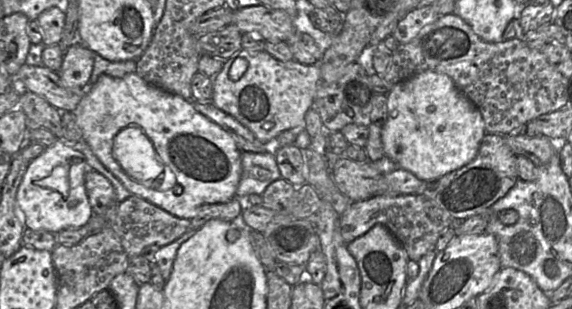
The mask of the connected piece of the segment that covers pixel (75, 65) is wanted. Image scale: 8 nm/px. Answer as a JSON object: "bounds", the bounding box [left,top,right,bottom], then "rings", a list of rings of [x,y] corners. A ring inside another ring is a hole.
{"bounds":[60,44,94,90],"rings":[[[83,44],[72,45],[64,52],[60,78],[71,90],[86,90],[94,65],[94,52]]]}

